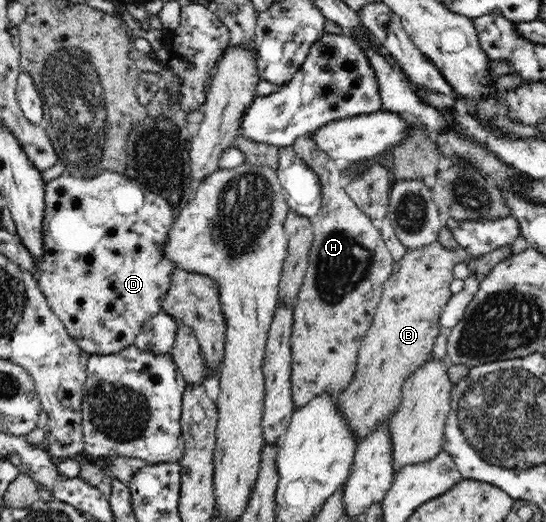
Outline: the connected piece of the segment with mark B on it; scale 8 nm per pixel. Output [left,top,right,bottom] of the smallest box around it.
[336,242,468,441]

